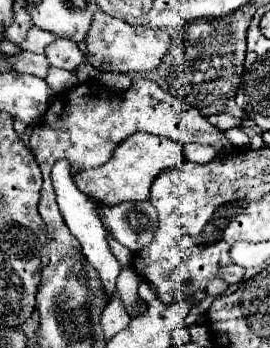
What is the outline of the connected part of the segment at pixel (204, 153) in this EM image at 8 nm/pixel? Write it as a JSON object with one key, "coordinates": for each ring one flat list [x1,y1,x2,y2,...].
{"coordinates":[[187,144,185,154,187,154,187,160,195,164,207,164,207,162,213,162,213,158,217,158,217,150,203,144]]}

